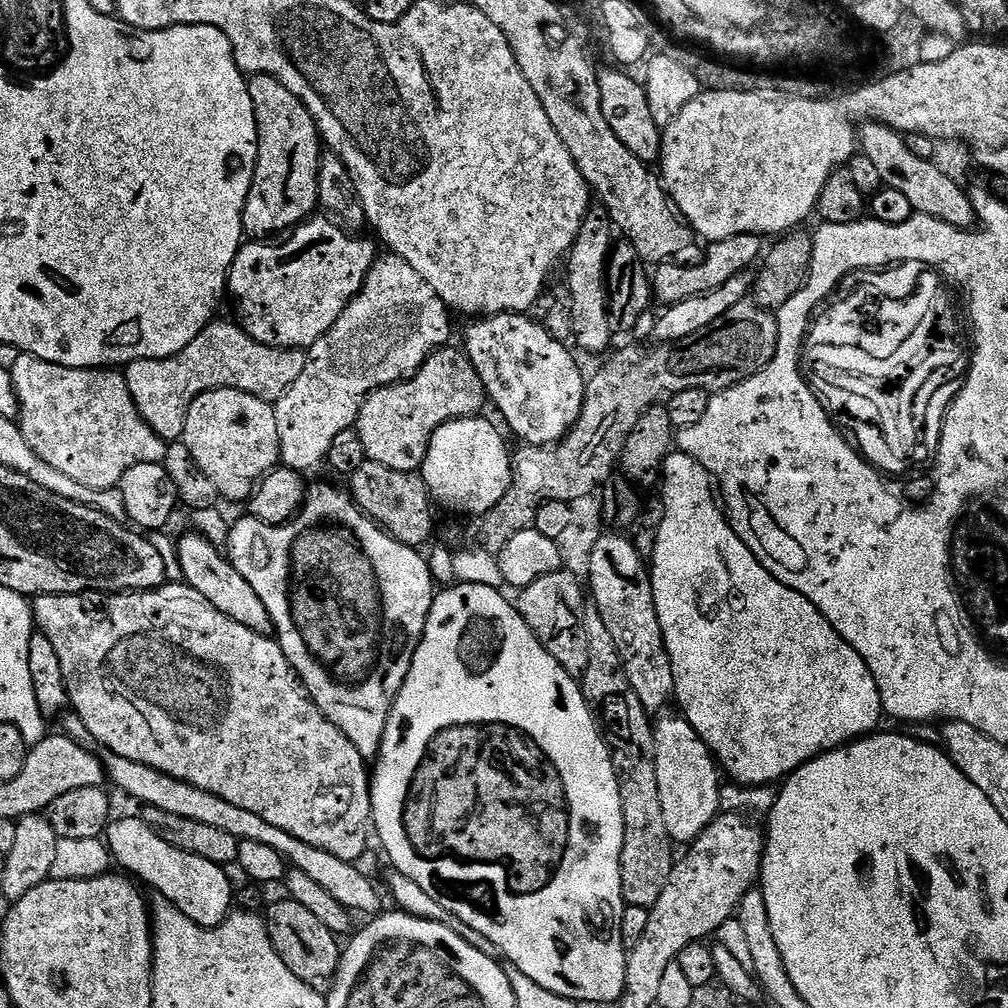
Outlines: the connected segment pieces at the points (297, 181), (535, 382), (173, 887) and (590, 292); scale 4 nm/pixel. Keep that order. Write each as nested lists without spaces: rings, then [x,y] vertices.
[[[254,76],[248,80],[250,98],[254,102],[254,114],[258,126],[258,158],[256,159],[256,178],[250,186],[250,194],[244,207],[244,230],[252,238],[272,238],[275,232],[287,233],[301,225],[317,211],[320,203],[318,190],[318,174],[320,173],[320,157],[322,141],[316,129],[314,118],[306,106],[282,82],[273,76]]]
[[[499,312],[496,316],[473,319],[463,347],[484,384],[487,399],[496,403],[509,430],[524,440],[525,445],[555,446],[580,418],[586,376],[580,373],[572,357],[573,349],[552,337],[543,323],[535,324],[530,317],[518,312]]]
[[[139,815],[124,816],[121,820],[120,817],[113,819],[112,823],[108,825],[106,843],[113,861],[117,865],[120,863],[125,868],[121,869],[129,877],[135,878],[141,885],[149,884],[156,896],[166,898],[175,908],[182,910],[182,914],[186,914],[186,918],[190,918],[190,922],[203,928],[216,928],[221,922],[227,920],[233,911],[234,887],[232,888],[231,878],[224,873],[227,872],[225,865],[210,862],[210,858],[198,858],[198,854],[190,854],[186,850],[178,850],[178,846],[166,842],[166,838],[159,836],[156,829]]]
[[[603,206],[589,207],[588,216],[578,230],[578,238],[572,243],[566,257],[569,296],[567,299],[570,301],[574,322],[574,344],[584,352],[607,353],[613,347],[611,344],[614,333],[608,317],[608,258],[612,255],[614,247],[612,236],[614,237],[614,225],[608,219],[607,209]]]

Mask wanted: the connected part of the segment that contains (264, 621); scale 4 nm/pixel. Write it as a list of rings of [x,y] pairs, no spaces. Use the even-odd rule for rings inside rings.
[[[203,534],[195,535],[184,536],[180,540],[180,570],[185,575],[183,577],[187,584],[198,590],[198,594],[202,594],[206,602],[210,602],[210,606],[222,610],[226,618],[234,618],[234,622],[242,622],[242,626],[263,636],[272,636],[272,619],[266,606],[262,606],[262,598],[254,594],[254,586],[250,586],[250,582],[246,582],[246,578],[238,574],[231,560],[222,554],[217,545],[208,541]]]

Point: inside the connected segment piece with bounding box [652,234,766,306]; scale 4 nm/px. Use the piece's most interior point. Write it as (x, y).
(673, 282)

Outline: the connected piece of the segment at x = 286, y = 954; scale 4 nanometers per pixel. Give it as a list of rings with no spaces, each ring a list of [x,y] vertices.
[[[290,898],[276,900],[267,905],[266,923],[270,942],[274,950],[278,950],[278,958],[286,962],[290,974],[295,974],[297,978],[302,978],[306,986],[310,986],[316,992],[324,994],[331,989],[335,979],[336,972],[340,969],[340,958],[342,955],[341,941],[302,902],[294,902]]]

